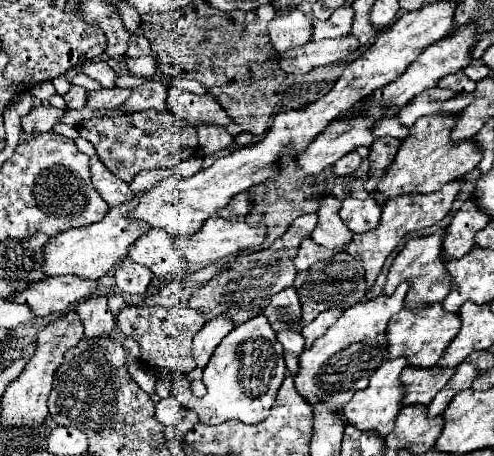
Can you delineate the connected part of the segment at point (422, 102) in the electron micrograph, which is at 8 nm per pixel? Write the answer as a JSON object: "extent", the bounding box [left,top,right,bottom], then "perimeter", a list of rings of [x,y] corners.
{"extent":[399,87,455,129],"perimeter":[[[437,87],[437,99],[427,99],[427,97],[417,97],[411,103],[407,103],[401,111],[399,111],[399,121],[403,127],[411,129],[415,125],[415,121],[423,115],[437,115],[441,111],[441,103],[449,97],[453,97],[455,91],[449,89],[439,89]]]}

